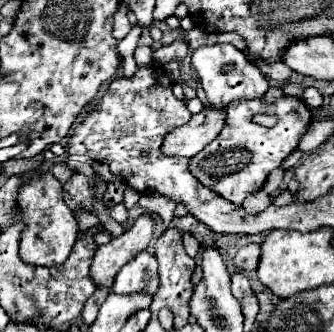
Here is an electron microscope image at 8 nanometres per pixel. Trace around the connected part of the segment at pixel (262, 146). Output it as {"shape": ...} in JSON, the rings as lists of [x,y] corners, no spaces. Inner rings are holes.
{"shape":[[[281,98],[275,104],[263,106],[261,100],[241,100],[227,108],[227,122],[221,134],[205,146],[199,154],[191,158],[191,172],[199,182],[215,190],[219,196],[233,204],[243,204],[249,194],[255,194],[263,188],[271,170],[279,168],[281,162],[297,150],[301,136],[307,132],[311,124],[311,110],[299,98]],[[255,114],[273,114],[277,116],[277,124],[267,128],[251,122]]]}

